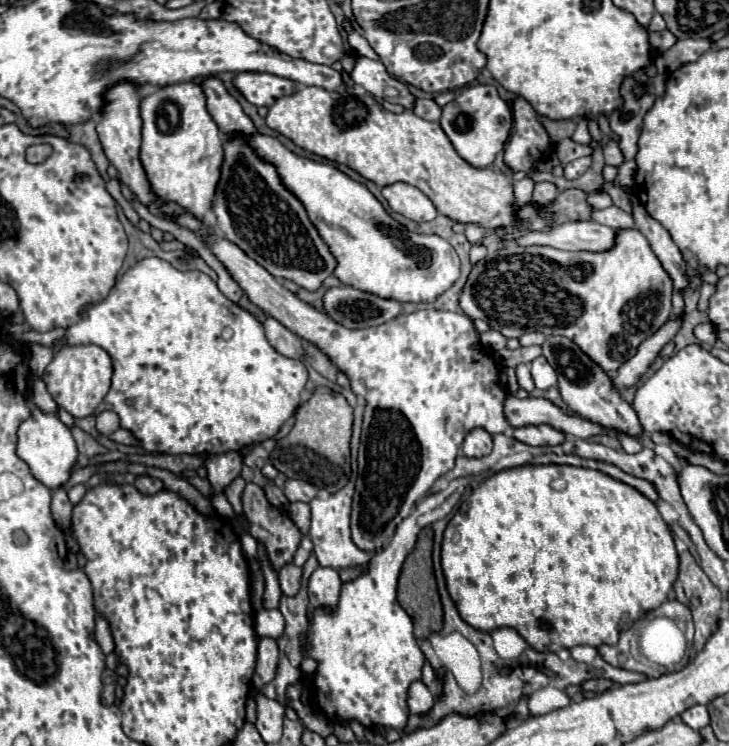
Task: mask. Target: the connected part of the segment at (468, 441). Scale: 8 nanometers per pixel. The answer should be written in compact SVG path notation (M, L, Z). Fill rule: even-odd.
M472 429L462 443L462 453L470 459L480 459L490 451L492 451L492 437L484 429Z

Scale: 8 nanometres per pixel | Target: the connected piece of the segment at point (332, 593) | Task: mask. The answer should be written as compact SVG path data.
M318 567L308 585L308 597L312 607L334 607L338 603L338 591L342 589L342 581L336 569Z

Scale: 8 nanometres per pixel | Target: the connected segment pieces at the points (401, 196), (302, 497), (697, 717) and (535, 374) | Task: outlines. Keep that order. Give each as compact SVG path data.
M408 183L388 185L382 189L382 195L396 213L402 213L416 223L434 221L438 215L434 203L418 187L412 187Z
M288 479L286 481L286 487L284 487L284 495L290 503L294 501L312 501L318 493L318 487L314 487L312 483L306 483L306 481L300 481L300 479Z
M694 705L694 707L690 707L690 709L686 709L682 715L680 715L680 719L688 725L688 727L692 727L692 729L702 729L702 727L706 727L708 723L710 723L710 719L708 719L708 709L704 707L704 705Z
M544 357L532 361L532 379L538 389L550 389L556 385L556 371Z

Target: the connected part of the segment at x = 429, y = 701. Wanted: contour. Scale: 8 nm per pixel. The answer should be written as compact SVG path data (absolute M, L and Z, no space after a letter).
M414 681L408 687L408 707L412 713L428 713L434 705L434 695L422 681Z

